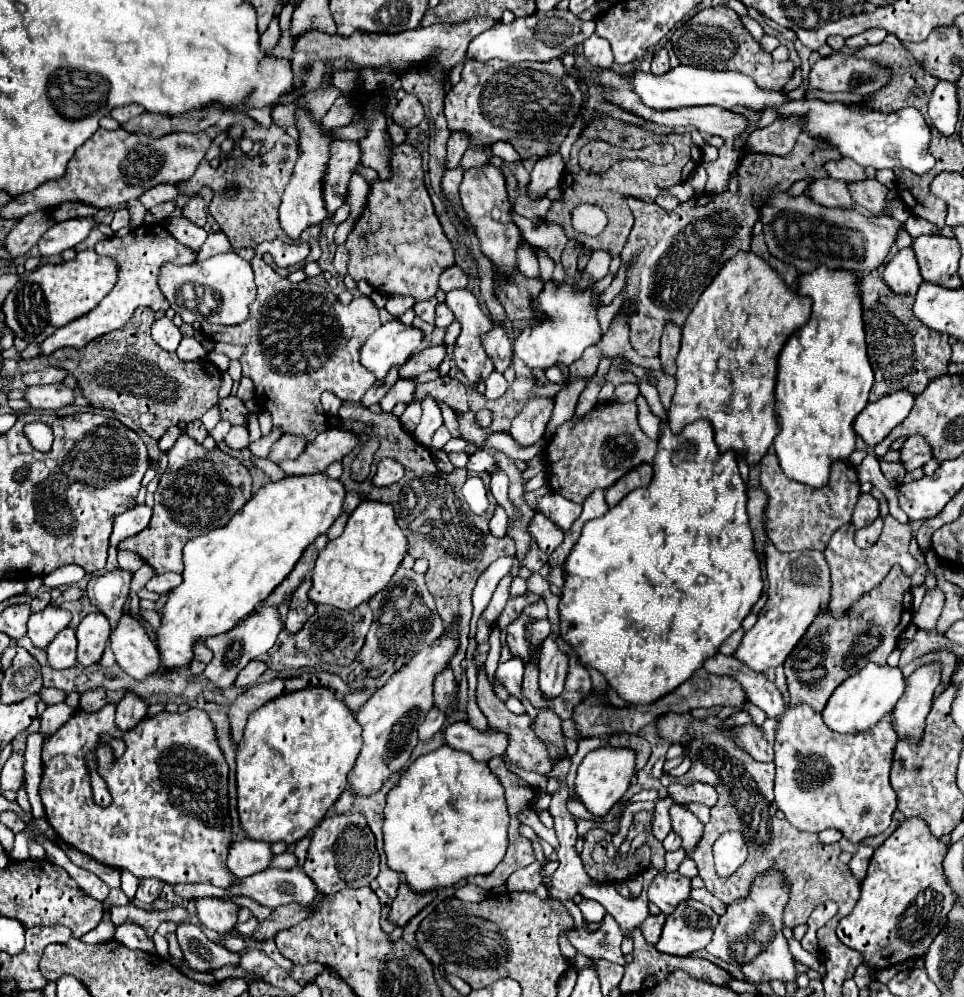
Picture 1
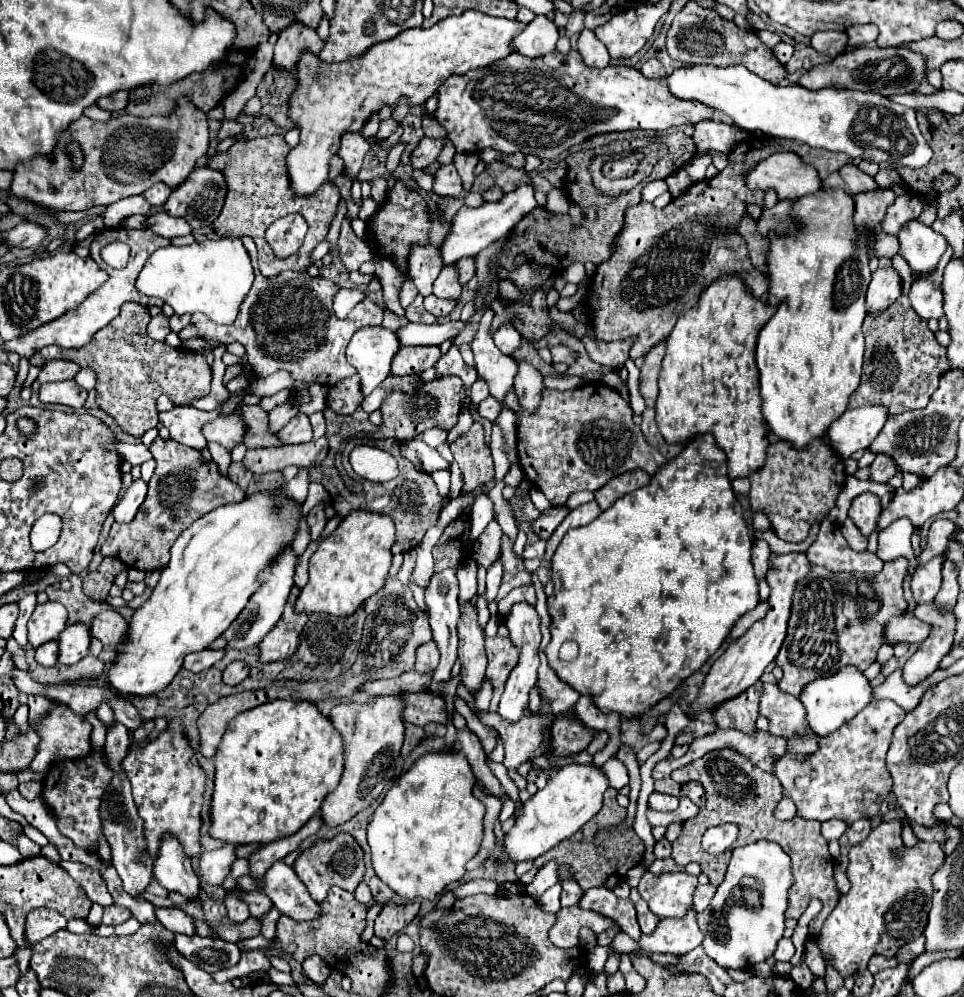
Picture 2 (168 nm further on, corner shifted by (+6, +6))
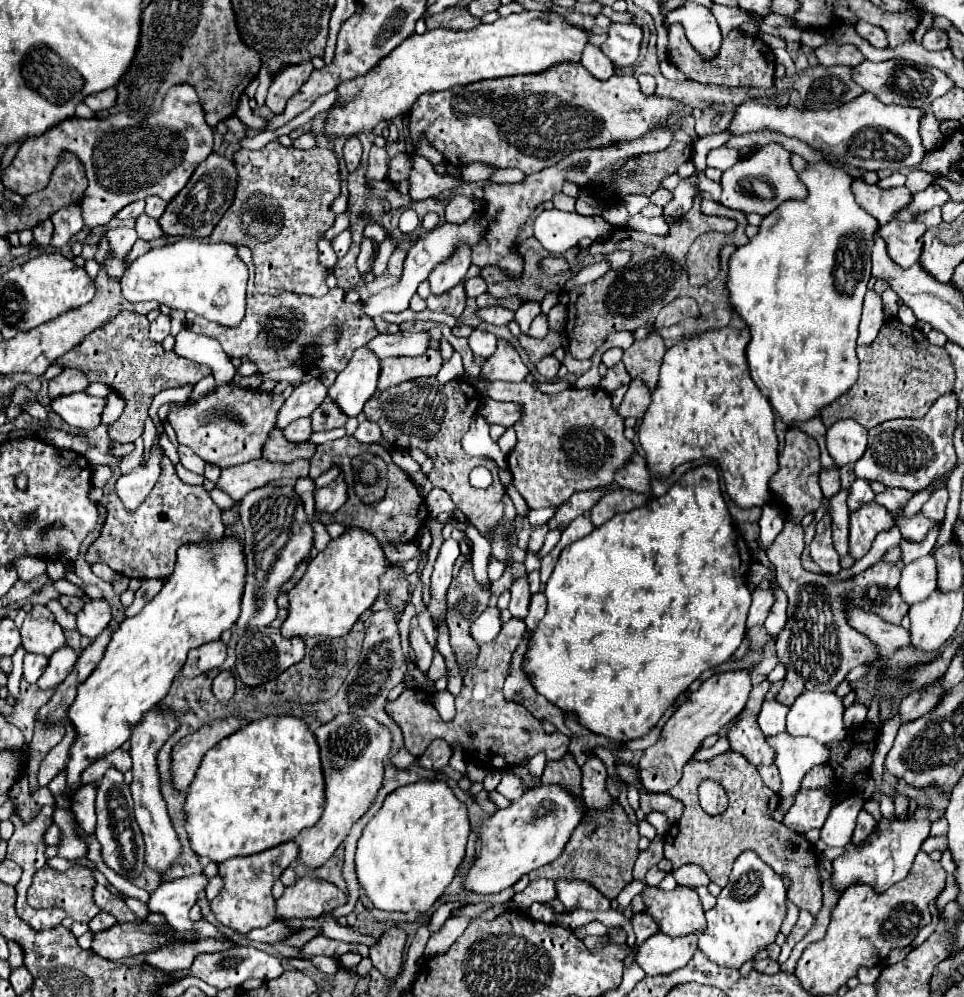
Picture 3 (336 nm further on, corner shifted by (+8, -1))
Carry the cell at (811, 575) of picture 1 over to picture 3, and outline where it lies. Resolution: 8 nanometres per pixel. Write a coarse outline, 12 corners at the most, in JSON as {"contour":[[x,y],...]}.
{"contour":[[722,671],[674,711],[640,759],[666,793],[704,737],[744,709],[748,671]]}

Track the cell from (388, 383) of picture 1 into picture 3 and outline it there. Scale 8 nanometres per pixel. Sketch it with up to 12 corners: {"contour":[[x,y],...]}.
{"contour":[[326,397],[310,415],[312,431],[344,427],[348,417]]}

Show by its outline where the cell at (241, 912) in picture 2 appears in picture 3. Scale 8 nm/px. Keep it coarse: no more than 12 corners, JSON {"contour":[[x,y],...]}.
{"contour":[[296,841],[220,863],[216,919],[238,931],[276,919],[270,889]]}

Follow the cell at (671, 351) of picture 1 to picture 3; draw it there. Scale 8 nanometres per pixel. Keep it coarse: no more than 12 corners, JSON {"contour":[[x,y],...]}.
{"contour":[[632,379],[618,409],[622,417],[644,417],[650,391],[642,379]]}

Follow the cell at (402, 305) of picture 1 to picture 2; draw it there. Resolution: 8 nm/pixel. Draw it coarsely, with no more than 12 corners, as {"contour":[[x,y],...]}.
{"contour":[[406,280],[400,290],[400,304],[408,308],[418,296],[414,282]]}

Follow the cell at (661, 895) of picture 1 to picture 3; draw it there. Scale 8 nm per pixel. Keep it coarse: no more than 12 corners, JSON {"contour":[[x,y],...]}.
{"contour":[[646,887],[646,913],[662,933],[680,937],[704,927],[694,887]]}

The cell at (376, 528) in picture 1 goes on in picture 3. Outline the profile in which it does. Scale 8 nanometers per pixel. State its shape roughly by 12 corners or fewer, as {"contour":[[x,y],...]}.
{"contour":[[348,527],[290,589],[284,637],[346,635],[386,555]]}

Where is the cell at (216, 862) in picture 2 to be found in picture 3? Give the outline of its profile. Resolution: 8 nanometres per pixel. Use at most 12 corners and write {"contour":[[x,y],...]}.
{"contour":[[204,873],[162,881],[148,909],[164,913],[178,933],[224,939],[206,921],[192,923],[190,907],[208,885]]}

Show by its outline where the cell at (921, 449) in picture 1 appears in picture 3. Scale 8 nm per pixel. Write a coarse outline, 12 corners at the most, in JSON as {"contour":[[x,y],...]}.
{"contour":[[856,479],[850,487],[848,509],[874,501],[870,481]]}

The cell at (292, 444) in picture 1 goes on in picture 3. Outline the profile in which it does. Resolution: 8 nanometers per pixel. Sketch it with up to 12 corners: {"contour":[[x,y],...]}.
{"contour":[[306,417],[292,421],[284,437],[292,443],[308,441],[312,429]]}

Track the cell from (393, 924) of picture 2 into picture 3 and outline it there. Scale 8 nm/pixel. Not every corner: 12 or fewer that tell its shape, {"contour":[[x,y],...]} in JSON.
{"contour":[[386,929],[370,947],[370,959],[386,977],[396,977],[406,931]]}

